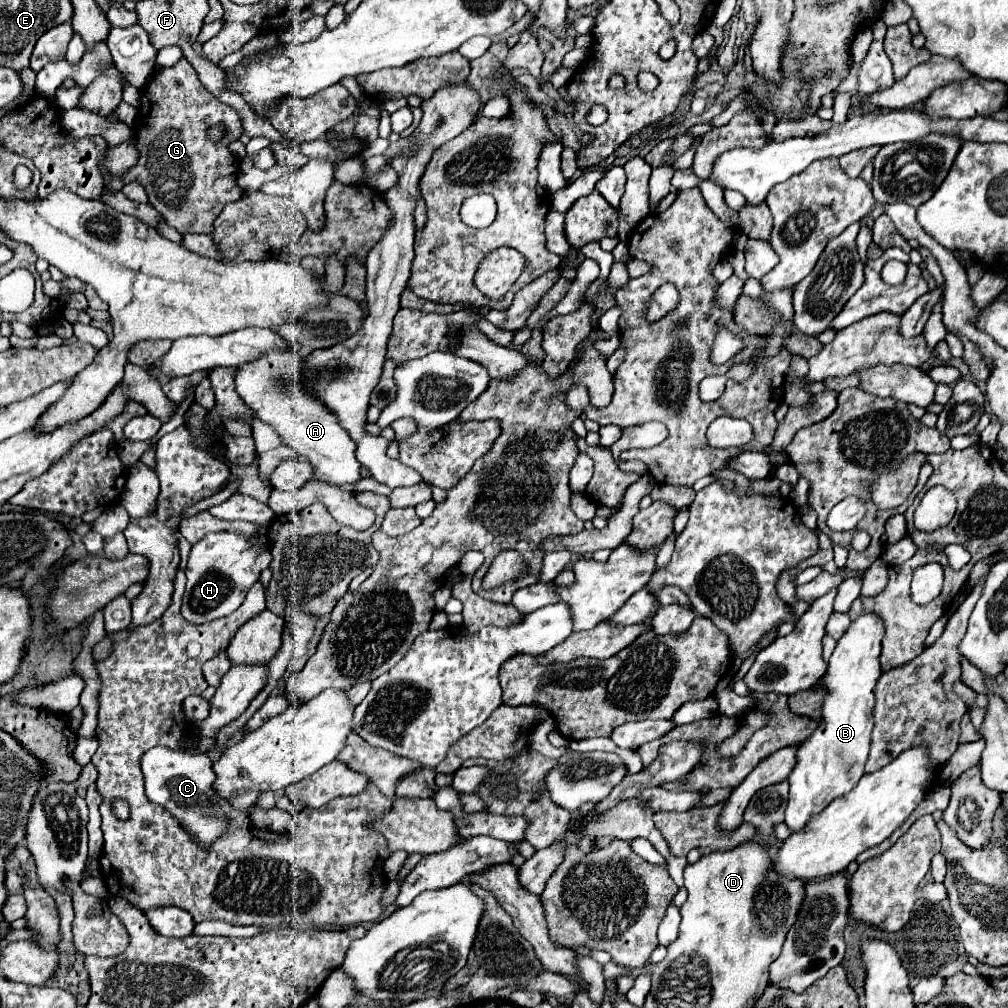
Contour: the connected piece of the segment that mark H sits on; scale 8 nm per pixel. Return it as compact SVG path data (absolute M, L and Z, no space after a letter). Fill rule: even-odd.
M212 532L192 546L186 566L186 592L182 600L182 616L192 624L206 624L228 616L240 608L248 590L260 578L260 572L270 566L268 550L252 550L248 540L234 532Z

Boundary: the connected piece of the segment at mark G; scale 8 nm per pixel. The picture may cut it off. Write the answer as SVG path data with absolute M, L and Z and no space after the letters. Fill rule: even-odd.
M184 58L172 68L156 70L142 92L138 120L132 128L140 160L124 180L142 182L150 204L180 234L212 234L212 224L222 208L242 198L242 190L236 184L240 158L228 150L230 142L244 132L236 114L234 108L220 104L200 84L192 64ZM218 122L228 128L226 140L220 144L210 142L206 136L206 130Z

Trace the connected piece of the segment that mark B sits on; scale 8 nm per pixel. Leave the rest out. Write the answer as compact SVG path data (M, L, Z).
M862 614L850 624L848 632L838 640L838 646L828 660L828 670L822 678L822 686L828 690L828 694L822 700L820 724L818 724L816 732L812 732L812 736L808 736L808 740L804 740L798 746L796 766L788 776L790 800L788 800L788 808L786 808L786 824L792 832L802 830L814 814L822 812L834 798L850 792L858 784L858 780L864 776L864 764L868 760L868 748L870 748L870 734L874 728L874 720L872 720L872 710L874 710L874 700L876 700L874 688L882 674L882 670L880 670L882 636L884 636L882 620L874 614Z

